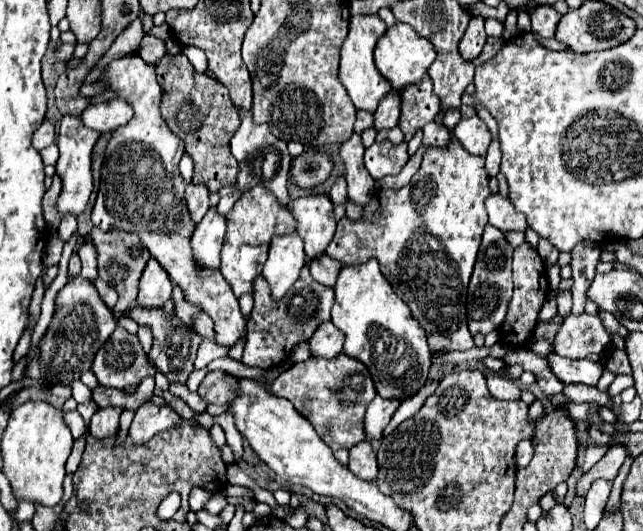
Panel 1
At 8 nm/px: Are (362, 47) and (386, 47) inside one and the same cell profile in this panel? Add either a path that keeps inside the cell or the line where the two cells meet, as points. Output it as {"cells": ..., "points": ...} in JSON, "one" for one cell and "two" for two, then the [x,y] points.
{"cells":"two","points":[[388,28],[375,46],[374,61],[377,70],[391,83],[393,88]]}

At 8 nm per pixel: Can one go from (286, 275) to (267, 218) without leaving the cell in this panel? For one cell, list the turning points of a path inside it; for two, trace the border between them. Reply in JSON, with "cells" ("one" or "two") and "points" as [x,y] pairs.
{"cells":"two","points":[[262,275],[263,266],[265,265],[265,262],[268,258],[268,251],[271,240],[274,239],[276,235],[291,234],[291,232],[296,231]]}

